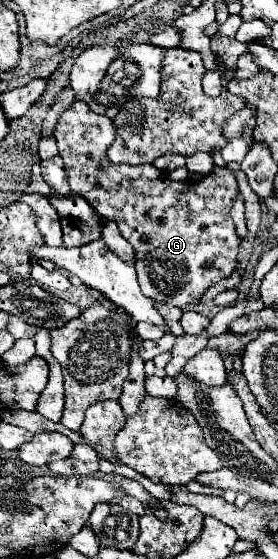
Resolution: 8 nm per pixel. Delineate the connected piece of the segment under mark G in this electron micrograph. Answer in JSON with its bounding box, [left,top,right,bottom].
[53,101,241,307]

